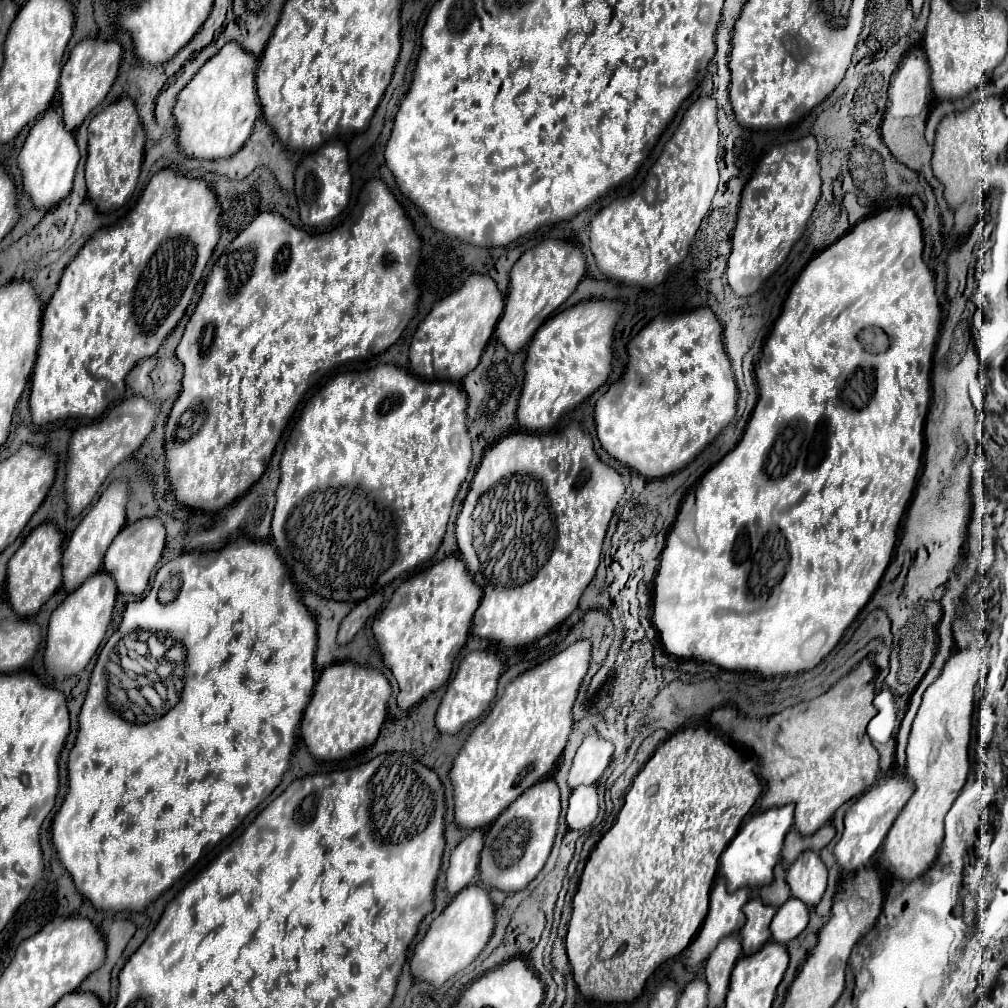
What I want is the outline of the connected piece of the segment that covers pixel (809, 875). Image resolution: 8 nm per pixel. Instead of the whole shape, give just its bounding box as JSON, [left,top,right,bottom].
[788,851,828,907]

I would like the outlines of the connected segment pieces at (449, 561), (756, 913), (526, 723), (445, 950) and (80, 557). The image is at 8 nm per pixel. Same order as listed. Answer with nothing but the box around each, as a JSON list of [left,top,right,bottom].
[[372,555,482,709],[740,899,776,955],[450,641,590,831],[410,885,494,985],[62,481,128,591]]

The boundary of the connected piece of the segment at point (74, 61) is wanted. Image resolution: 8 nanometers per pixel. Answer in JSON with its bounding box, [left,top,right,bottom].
[60,39,122,131]

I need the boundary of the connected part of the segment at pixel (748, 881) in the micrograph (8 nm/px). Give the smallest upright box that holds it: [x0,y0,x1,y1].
[720,805,794,891]

